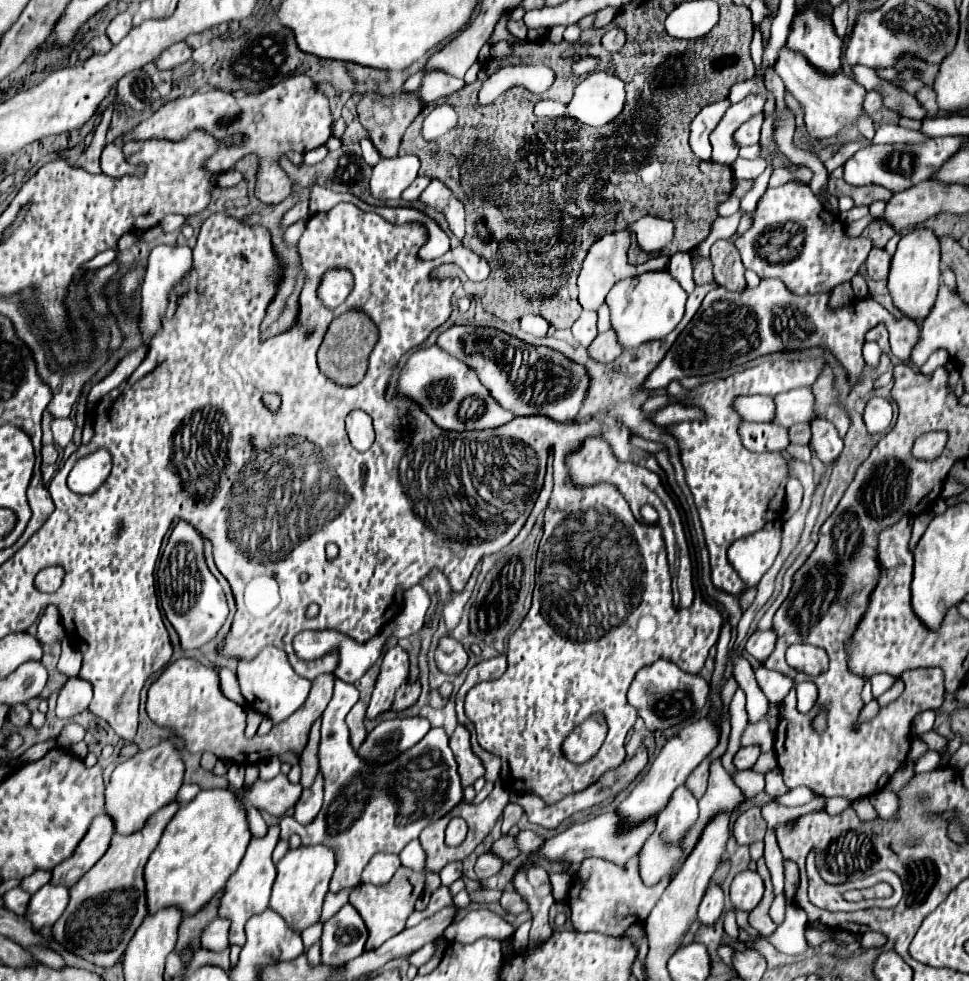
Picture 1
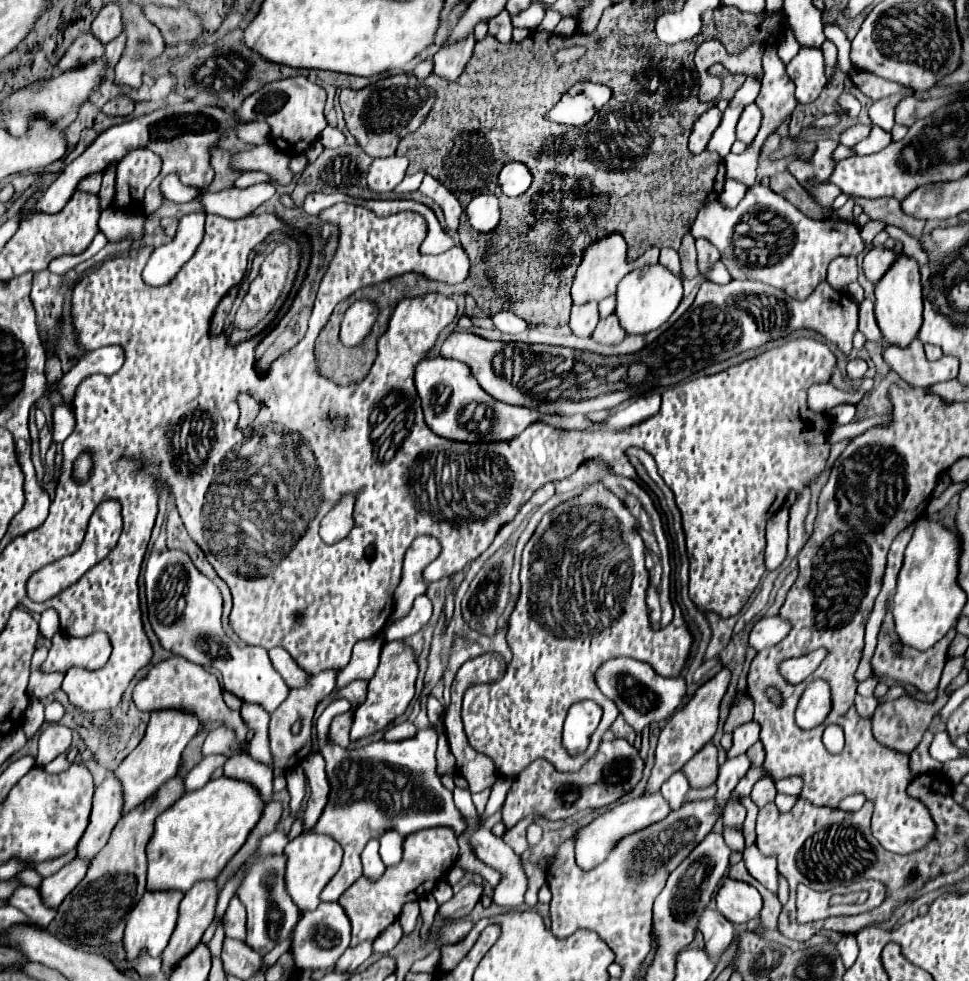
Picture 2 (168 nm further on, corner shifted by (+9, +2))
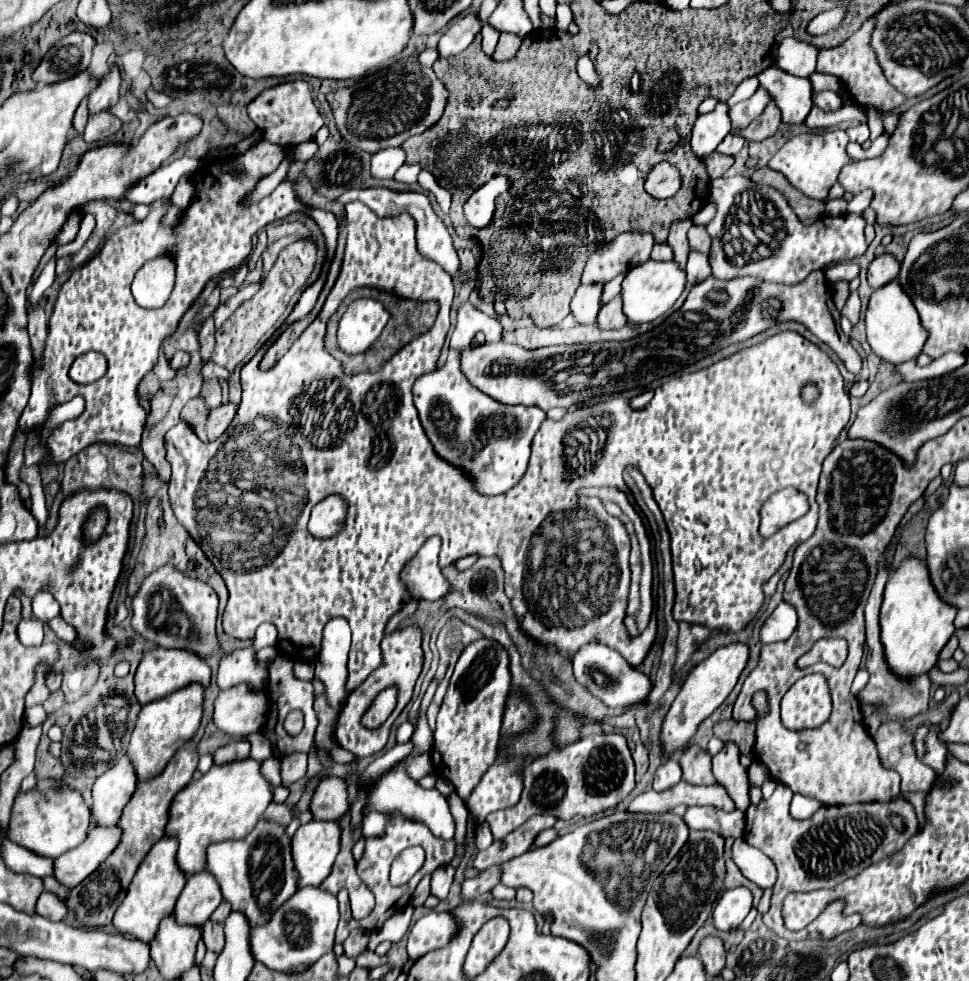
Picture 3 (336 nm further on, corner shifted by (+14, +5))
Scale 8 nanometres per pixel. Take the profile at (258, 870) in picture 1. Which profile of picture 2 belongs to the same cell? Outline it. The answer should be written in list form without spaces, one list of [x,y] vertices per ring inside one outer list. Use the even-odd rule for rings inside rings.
[[[237,897],[231,899],[227,913],[223,917],[223,925],[225,925],[225,935],[231,939],[241,939],[245,941],[245,907],[237,901]]]

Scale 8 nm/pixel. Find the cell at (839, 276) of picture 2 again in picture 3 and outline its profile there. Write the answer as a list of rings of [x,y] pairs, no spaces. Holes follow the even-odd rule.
[[[842,262],[842,264],[836,264],[832,268],[826,268],[824,276],[826,276],[828,284],[834,284],[838,280],[852,280],[858,276],[858,272],[860,272],[860,268],[856,262]]]

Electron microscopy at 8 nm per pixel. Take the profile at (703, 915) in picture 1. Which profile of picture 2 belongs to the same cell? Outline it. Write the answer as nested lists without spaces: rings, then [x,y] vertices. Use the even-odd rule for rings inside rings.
[[[707,909],[701,915],[699,931],[703,933],[703,939],[705,939],[705,951],[713,961],[719,961],[719,957],[729,947],[735,935],[733,923],[727,921],[723,915],[719,915],[713,909]]]

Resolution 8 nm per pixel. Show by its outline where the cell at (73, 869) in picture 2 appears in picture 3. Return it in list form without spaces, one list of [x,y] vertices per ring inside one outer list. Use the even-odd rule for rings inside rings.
[[[92,826],[88,830],[88,838],[80,846],[64,852],[60,858],[54,860],[54,878],[64,888],[78,886],[88,874],[92,874],[104,862],[104,858],[108,858],[108,854],[116,848],[118,842],[120,830],[116,826]]]

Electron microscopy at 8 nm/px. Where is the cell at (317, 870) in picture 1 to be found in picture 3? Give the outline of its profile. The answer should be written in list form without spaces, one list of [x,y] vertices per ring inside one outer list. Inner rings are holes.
[[[312,820],[292,836],[294,870],[298,872],[298,888],[320,886],[330,874],[340,850],[340,828],[336,822]]]

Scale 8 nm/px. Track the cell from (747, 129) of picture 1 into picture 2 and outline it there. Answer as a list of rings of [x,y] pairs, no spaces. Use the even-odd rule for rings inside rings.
[[[755,103],[747,105],[747,109],[741,113],[741,119],[737,123],[737,139],[751,145],[751,141],[755,139],[759,127],[761,127],[761,111]]]

